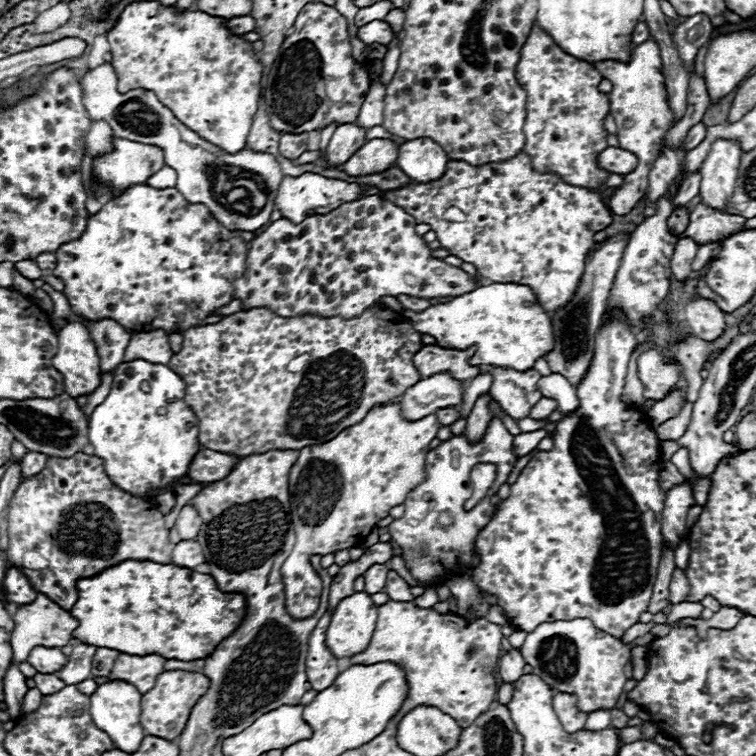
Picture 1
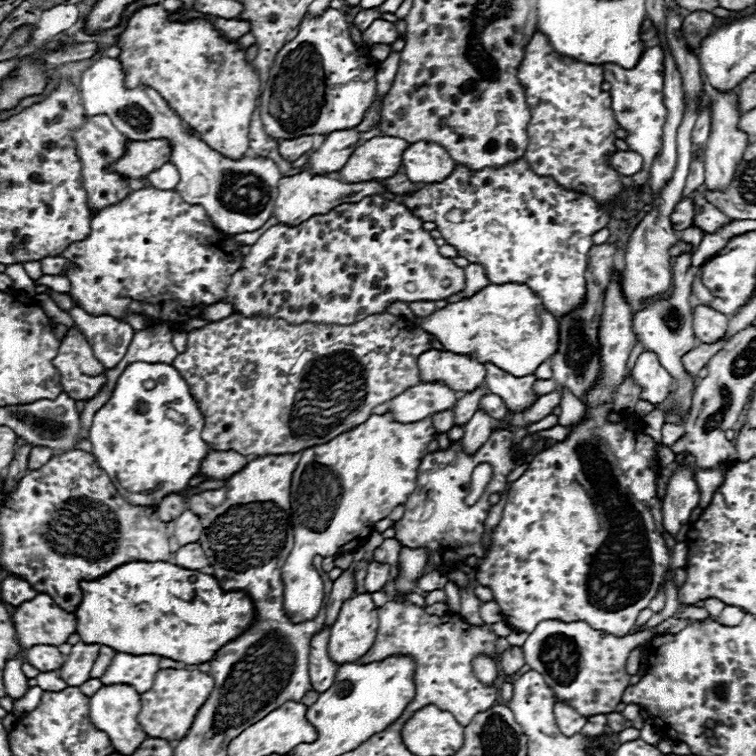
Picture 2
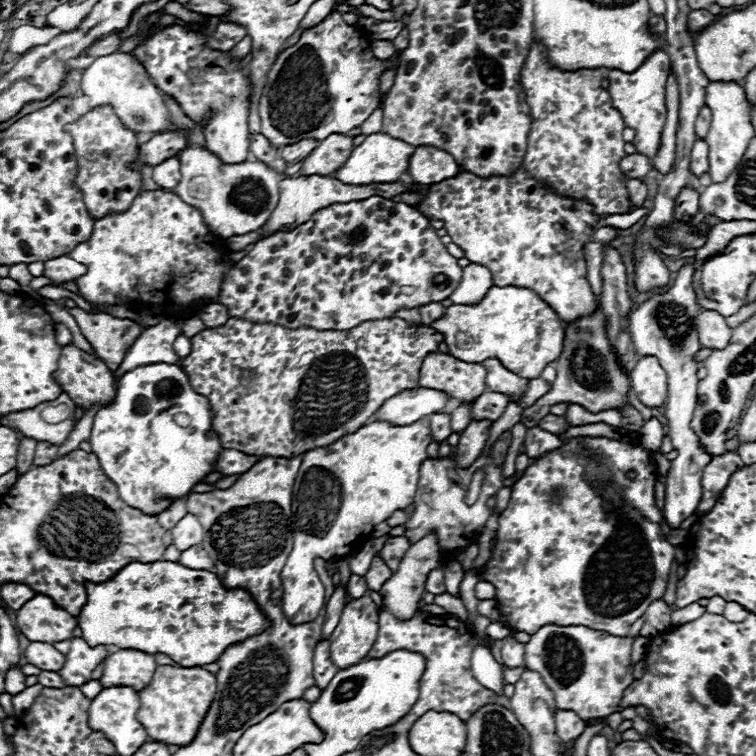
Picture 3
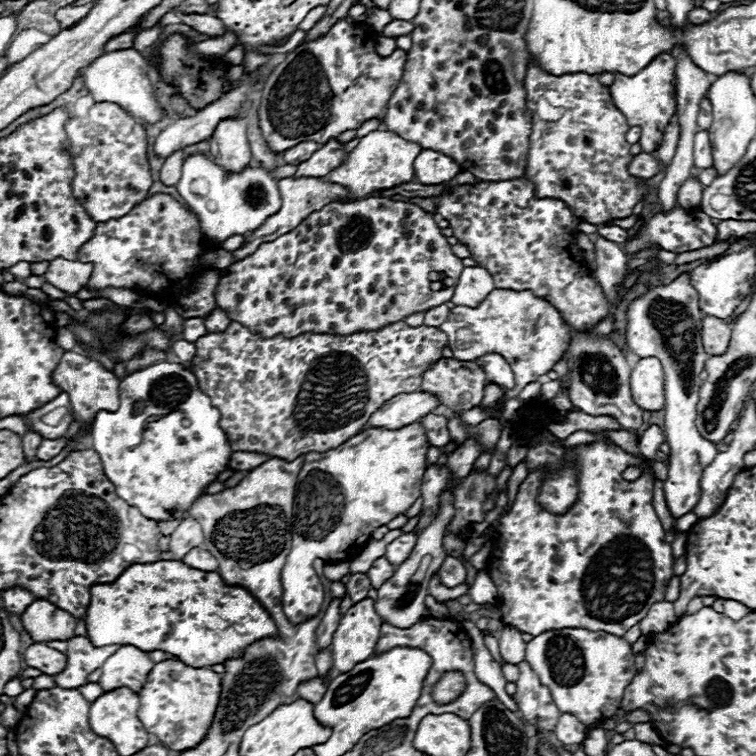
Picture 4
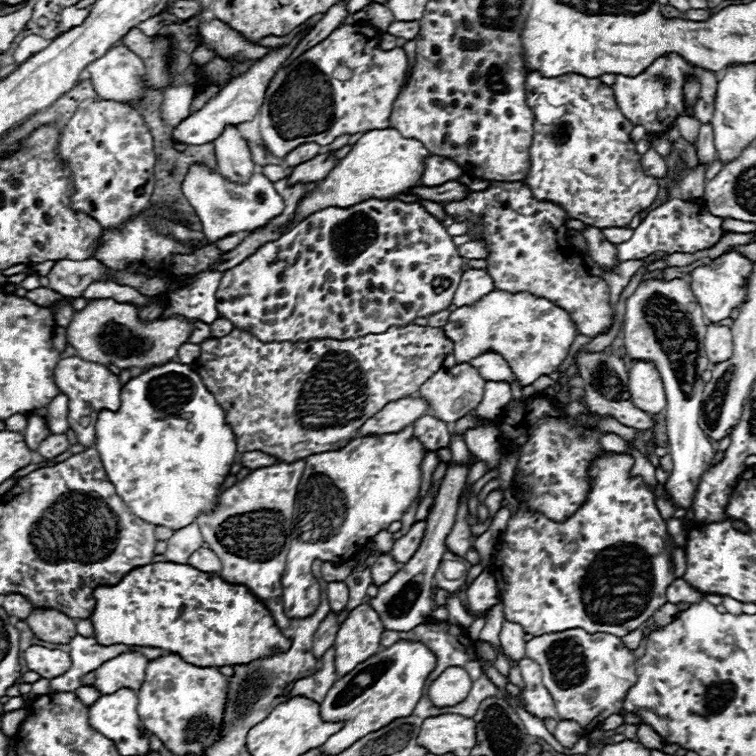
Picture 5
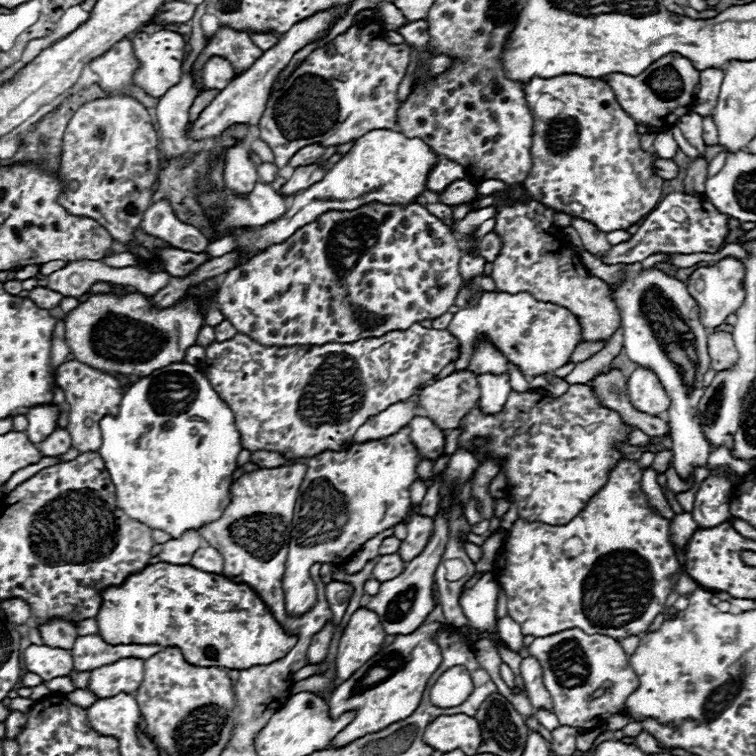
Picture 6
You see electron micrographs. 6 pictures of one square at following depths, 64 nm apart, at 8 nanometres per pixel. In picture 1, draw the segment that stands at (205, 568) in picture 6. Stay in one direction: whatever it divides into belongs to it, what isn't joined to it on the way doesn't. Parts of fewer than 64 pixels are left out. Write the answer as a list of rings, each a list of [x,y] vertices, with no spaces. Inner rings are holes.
[[[184,540],[184,542],[176,544],[176,548],[172,552],[172,564],[184,566],[184,568],[196,568],[202,562],[204,562],[204,554],[196,540]]]

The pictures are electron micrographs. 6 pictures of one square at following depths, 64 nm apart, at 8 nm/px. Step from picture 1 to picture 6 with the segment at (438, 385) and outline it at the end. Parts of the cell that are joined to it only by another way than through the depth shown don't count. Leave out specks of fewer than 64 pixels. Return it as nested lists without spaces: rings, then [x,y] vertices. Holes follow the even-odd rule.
[[[400,402],[388,406],[384,412],[372,416],[362,424],[356,432],[356,436],[350,440],[350,444],[362,444],[368,440],[380,440],[390,434],[396,434],[400,428],[404,428],[414,416],[416,416],[416,402]]]

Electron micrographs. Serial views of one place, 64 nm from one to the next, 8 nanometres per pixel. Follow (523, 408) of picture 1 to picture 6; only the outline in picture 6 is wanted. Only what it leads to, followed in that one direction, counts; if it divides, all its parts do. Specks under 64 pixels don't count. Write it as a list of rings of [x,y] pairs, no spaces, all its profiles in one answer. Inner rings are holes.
[[[482,336],[474,346],[468,370],[474,374],[504,374],[508,368],[504,354],[486,336]]]

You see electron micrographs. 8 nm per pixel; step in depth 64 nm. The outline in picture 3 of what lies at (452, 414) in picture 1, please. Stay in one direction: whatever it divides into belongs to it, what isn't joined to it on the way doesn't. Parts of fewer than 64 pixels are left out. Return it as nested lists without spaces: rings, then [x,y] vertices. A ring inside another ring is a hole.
[[[430,414],[428,422],[430,422],[430,432],[432,432],[434,442],[440,444],[440,442],[448,440],[448,436],[452,434],[452,430],[450,430],[450,414]]]

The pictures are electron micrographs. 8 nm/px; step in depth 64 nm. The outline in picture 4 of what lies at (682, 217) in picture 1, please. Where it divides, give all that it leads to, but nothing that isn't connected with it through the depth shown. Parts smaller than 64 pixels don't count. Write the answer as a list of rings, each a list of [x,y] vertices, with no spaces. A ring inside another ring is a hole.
[[[688,178],[678,190],[678,204],[684,208],[696,208],[702,200],[702,184],[698,178]]]

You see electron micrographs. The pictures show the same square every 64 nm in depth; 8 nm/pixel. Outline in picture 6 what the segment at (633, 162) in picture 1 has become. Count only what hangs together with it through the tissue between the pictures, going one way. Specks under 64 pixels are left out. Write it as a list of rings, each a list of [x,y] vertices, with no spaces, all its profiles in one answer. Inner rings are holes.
[[[658,158],[656,160],[656,174],[664,180],[672,180],[678,176],[678,164],[672,160],[666,160],[666,158]]]

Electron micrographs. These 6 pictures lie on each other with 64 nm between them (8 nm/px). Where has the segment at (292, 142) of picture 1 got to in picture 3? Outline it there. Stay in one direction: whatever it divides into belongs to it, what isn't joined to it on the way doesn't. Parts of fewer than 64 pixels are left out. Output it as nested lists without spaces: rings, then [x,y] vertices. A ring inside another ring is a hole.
[[[300,140],[300,142],[296,142],[296,144],[284,146],[284,148],[280,150],[280,156],[282,156],[288,164],[296,164],[296,162],[302,162],[316,146],[318,146],[316,140]]]

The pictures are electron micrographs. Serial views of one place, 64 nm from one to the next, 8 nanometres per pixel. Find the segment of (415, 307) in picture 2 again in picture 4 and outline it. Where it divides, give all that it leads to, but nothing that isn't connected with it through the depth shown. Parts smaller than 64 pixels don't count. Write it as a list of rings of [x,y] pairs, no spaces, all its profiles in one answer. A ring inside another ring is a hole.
[[[442,304],[440,308],[432,308],[424,314],[424,324],[432,324],[432,326],[440,326],[446,318],[448,318],[450,308],[446,304]]]

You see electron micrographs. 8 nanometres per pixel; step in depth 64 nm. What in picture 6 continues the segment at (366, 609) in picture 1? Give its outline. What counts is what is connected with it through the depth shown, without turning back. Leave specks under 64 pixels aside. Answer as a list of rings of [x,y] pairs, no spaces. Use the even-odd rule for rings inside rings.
[[[358,608],[338,644],[336,676],[348,680],[368,658],[372,658],[384,644],[386,632],[374,612]]]

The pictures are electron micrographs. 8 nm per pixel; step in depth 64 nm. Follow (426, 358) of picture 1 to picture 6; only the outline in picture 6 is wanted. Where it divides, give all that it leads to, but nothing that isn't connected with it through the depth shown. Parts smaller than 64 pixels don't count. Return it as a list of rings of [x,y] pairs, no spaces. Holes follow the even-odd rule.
[[[464,370],[426,386],[418,396],[418,406],[442,432],[458,428],[460,420],[480,398],[476,374]]]

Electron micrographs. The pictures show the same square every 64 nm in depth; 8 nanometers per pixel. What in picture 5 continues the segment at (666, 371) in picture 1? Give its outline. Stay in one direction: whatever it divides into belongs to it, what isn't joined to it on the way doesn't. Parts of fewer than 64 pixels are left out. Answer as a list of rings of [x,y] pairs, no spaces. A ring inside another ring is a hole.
[[[636,362],[628,376],[628,392],[632,404],[650,416],[666,408],[666,394],[660,374],[652,362]]]

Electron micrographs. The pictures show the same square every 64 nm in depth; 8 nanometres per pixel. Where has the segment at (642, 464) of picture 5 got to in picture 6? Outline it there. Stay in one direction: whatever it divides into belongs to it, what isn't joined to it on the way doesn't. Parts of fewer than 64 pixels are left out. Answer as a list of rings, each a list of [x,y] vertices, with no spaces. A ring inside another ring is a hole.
[[[648,468],[648,470],[642,472],[642,490],[644,490],[644,494],[646,494],[648,504],[650,504],[652,510],[656,510],[666,520],[670,520],[674,516],[674,510],[670,508],[664,492],[662,492],[662,488],[658,486],[656,472],[652,472],[652,468]]]

